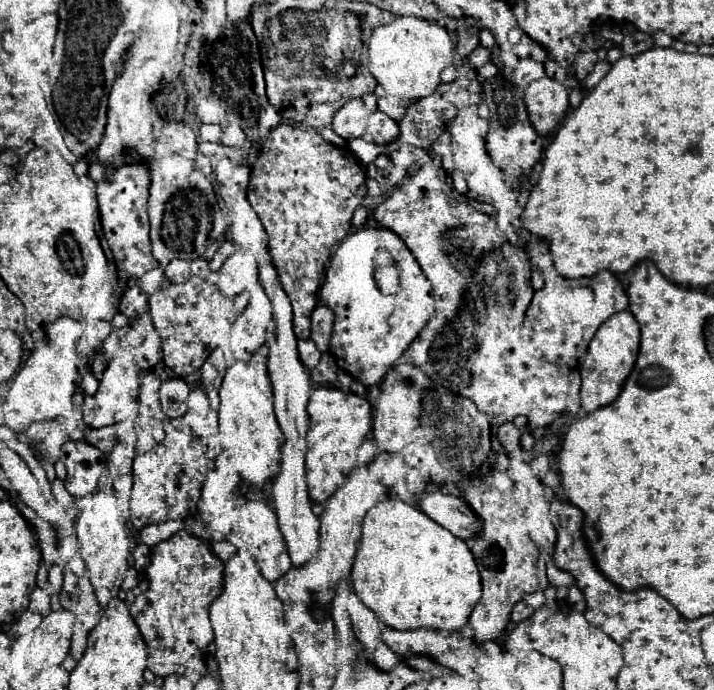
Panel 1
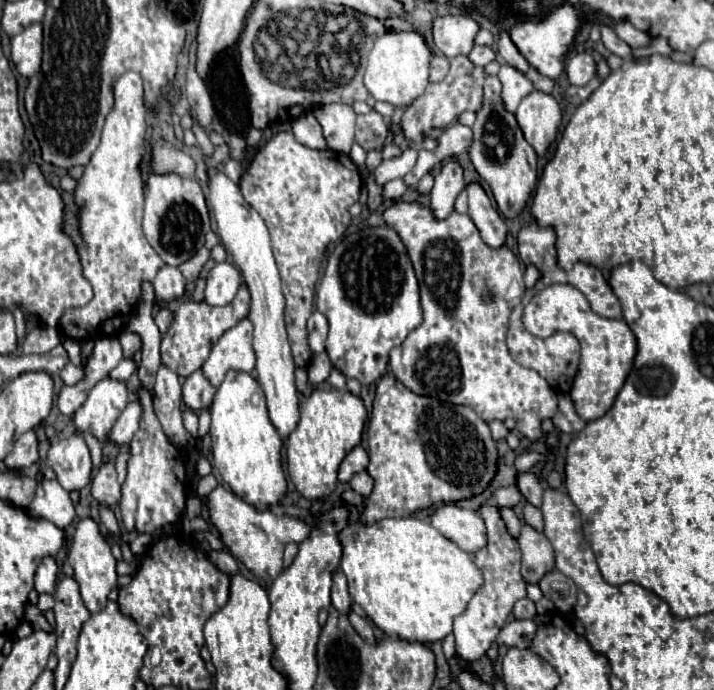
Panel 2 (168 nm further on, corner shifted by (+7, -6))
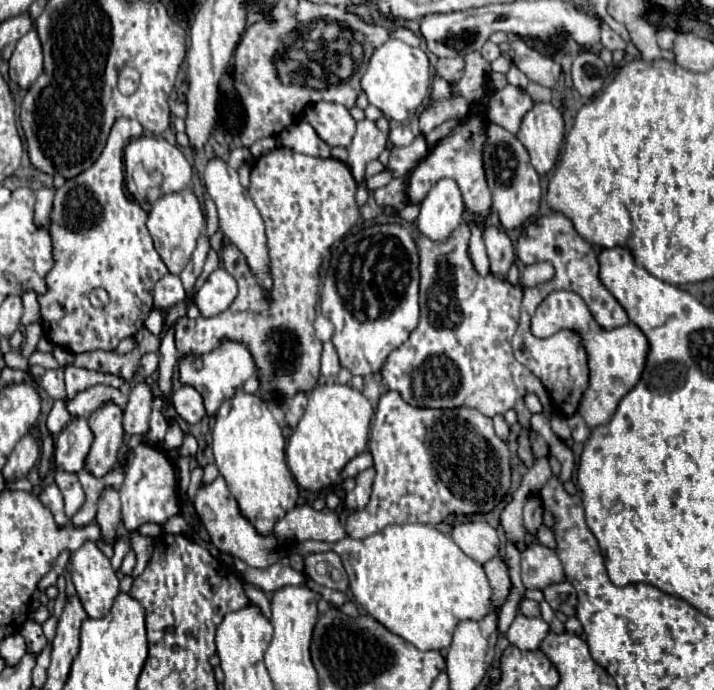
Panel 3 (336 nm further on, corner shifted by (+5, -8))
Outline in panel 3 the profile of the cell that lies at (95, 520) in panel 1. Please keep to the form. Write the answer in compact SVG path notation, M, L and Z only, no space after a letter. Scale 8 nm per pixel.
M85 541L85 545L71 555L71 563L71 579L87 615L107 615L119 595L119 579L111 567L111 561L97 543Z

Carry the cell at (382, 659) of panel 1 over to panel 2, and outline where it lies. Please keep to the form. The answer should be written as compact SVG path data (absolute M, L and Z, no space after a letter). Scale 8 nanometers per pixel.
M349 613L349 623L355 627L355 631L367 641L367 643L375 643L375 635L373 635L373 629L371 629L371 625L363 619L363 617L359 617L357 613Z

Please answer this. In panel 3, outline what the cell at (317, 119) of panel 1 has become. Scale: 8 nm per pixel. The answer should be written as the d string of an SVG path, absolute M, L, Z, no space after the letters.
M297 121L289 129L285 129L277 141L281 141L283 147L289 147L293 151L313 155L313 157L331 157L331 147L325 145L325 141L319 139L315 129L307 121Z

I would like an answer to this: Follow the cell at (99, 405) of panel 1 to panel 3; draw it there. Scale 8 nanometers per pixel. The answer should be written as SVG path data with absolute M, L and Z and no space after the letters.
M113 403L97 407L97 411L87 417L89 429L97 429L97 437L87 455L87 469L95 477L107 475L119 463L119 453L123 447L121 419L123 409Z

